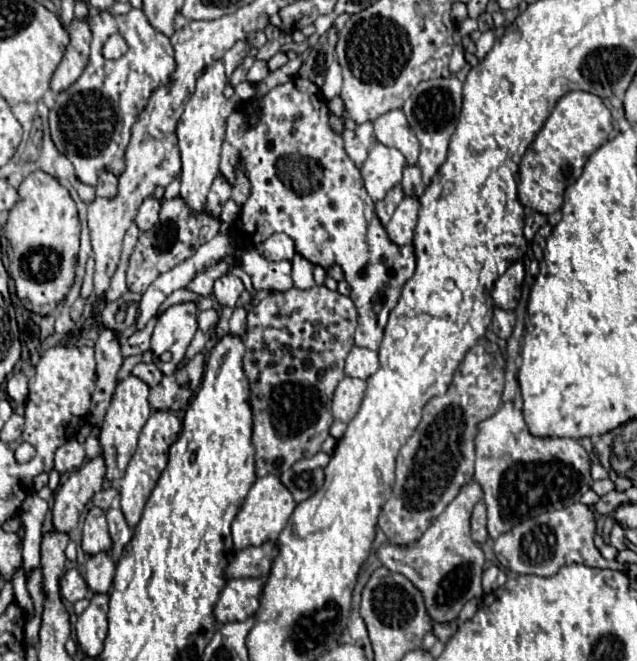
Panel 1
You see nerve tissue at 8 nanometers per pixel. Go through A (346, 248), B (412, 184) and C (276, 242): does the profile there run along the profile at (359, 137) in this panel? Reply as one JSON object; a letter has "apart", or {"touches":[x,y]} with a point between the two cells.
{"A":{"touches":[347,154]},"B":"apart","C":"apart"}

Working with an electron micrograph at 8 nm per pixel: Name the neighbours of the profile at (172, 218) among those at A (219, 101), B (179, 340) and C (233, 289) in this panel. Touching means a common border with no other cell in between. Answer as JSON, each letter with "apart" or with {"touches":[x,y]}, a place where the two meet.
{"A":{"touches":[189,208]},"B":"apart","C":"apart"}

